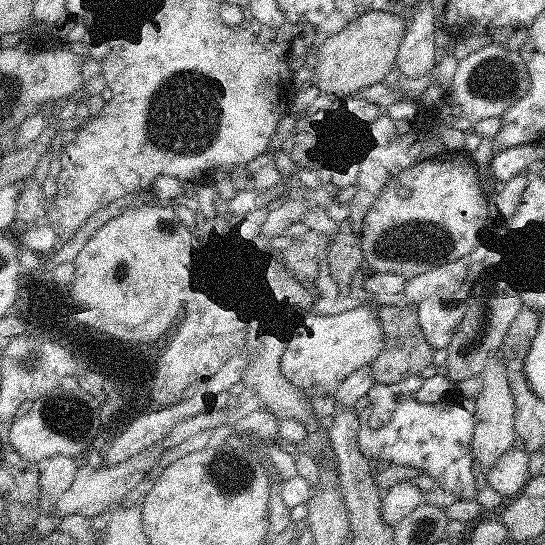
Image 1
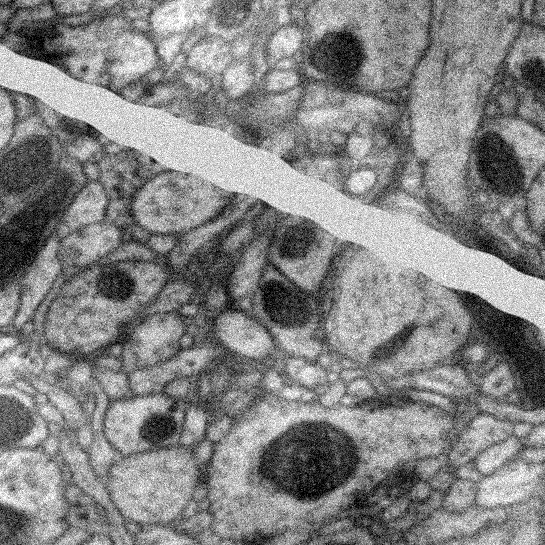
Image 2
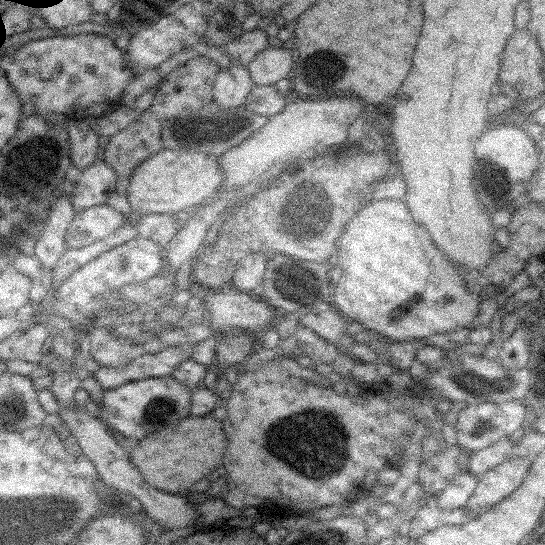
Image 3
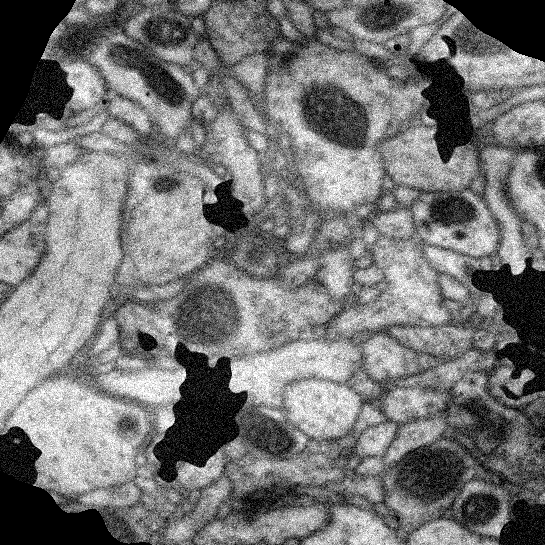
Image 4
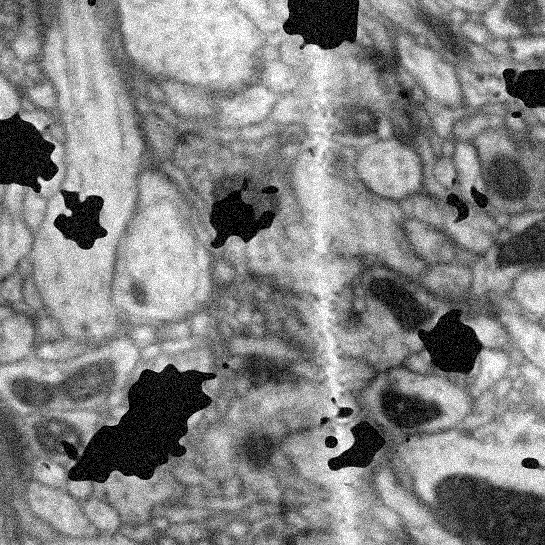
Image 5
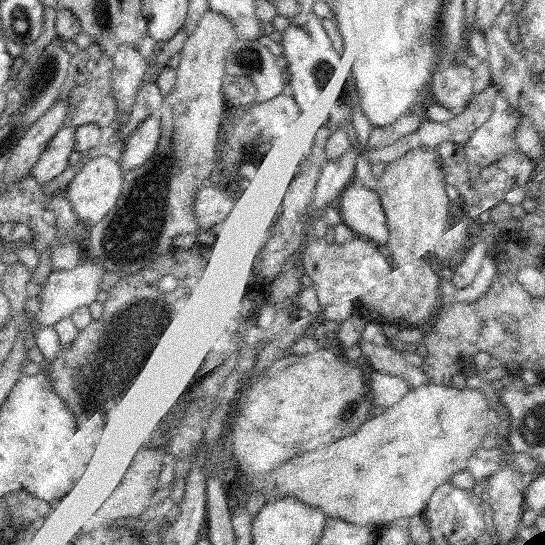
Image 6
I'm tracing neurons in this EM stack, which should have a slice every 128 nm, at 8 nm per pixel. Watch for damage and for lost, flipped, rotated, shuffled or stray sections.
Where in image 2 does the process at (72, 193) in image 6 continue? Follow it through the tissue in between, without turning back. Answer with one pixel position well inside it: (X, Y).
(170, 204)

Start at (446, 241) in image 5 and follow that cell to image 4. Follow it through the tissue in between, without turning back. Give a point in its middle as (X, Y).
(385, 357)

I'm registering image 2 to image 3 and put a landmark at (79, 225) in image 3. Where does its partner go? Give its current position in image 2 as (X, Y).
(71, 243)

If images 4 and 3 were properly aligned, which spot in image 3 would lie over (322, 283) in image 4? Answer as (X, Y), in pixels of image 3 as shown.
(223, 289)

